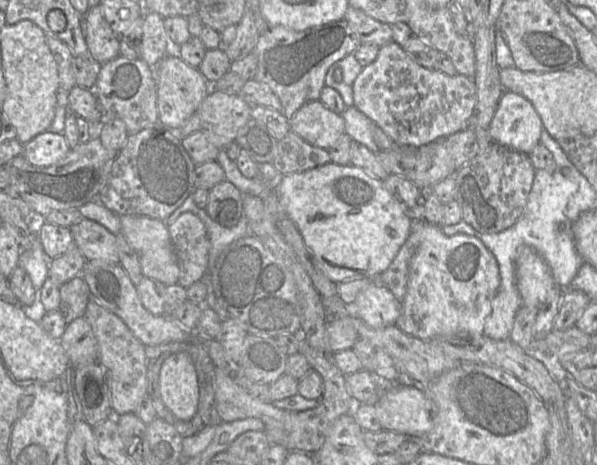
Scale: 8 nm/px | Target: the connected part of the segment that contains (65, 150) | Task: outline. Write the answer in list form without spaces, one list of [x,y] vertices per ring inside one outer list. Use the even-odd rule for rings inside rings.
[[[46,130],[24,144],[22,156],[36,166],[51,166],[62,160],[70,151],[63,134]]]

